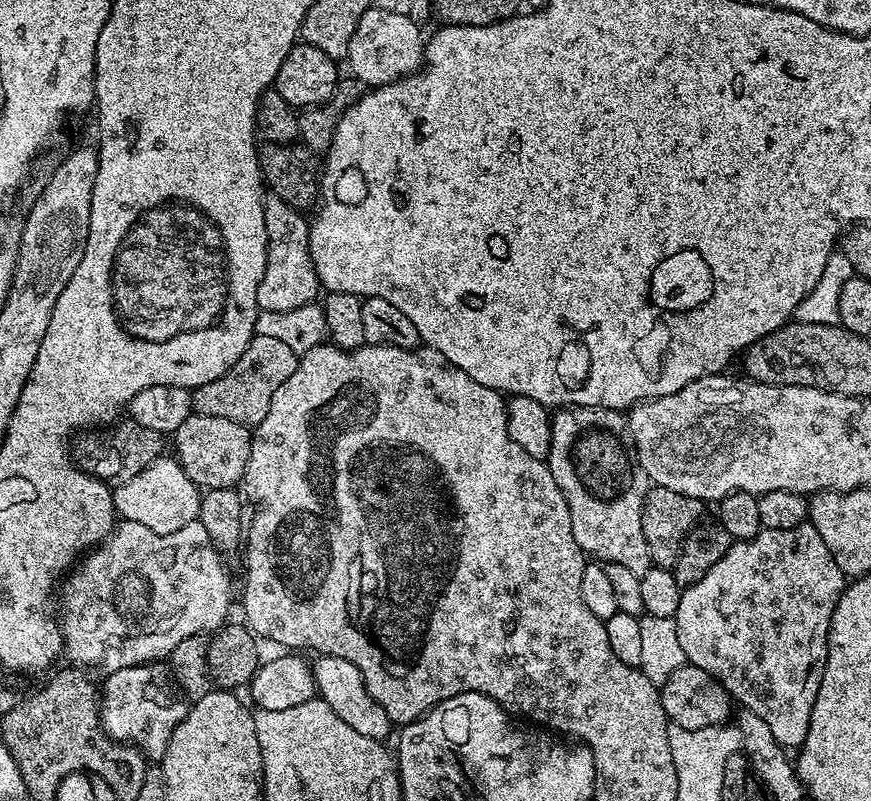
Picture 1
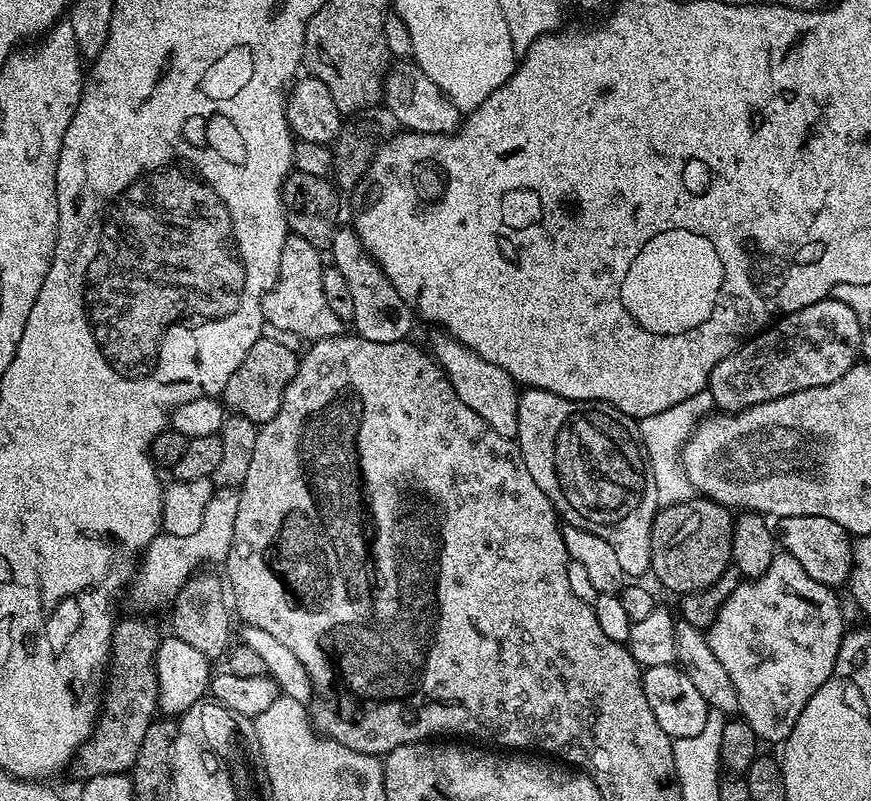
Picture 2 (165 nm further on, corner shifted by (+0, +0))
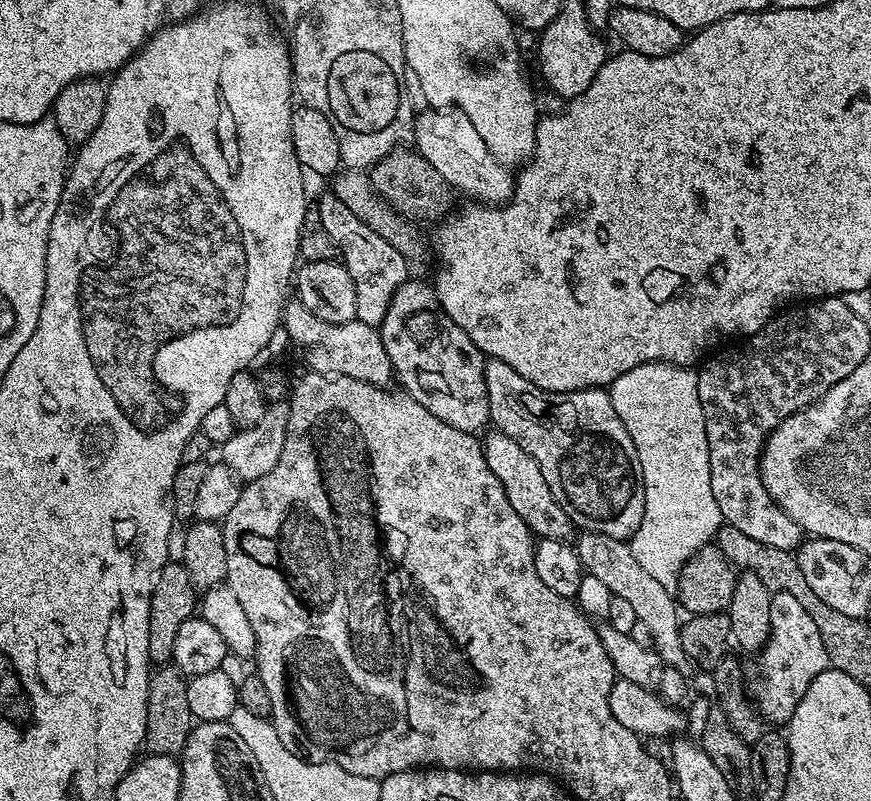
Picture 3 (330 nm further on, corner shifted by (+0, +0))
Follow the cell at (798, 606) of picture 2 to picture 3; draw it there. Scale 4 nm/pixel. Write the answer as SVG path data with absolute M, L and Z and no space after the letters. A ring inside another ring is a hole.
M773 592L770 602L770 634L759 653L760 681L751 685L750 692L759 714L769 725L784 726L798 710L802 694L810 690L810 682L818 678L829 667L826 646L822 646L822 634L814 626L814 618L806 614L806 609L794 594ZM756 695L756 696L755 696ZM772 723L772 724L770 724ZM780 724L780 725L776 725Z

